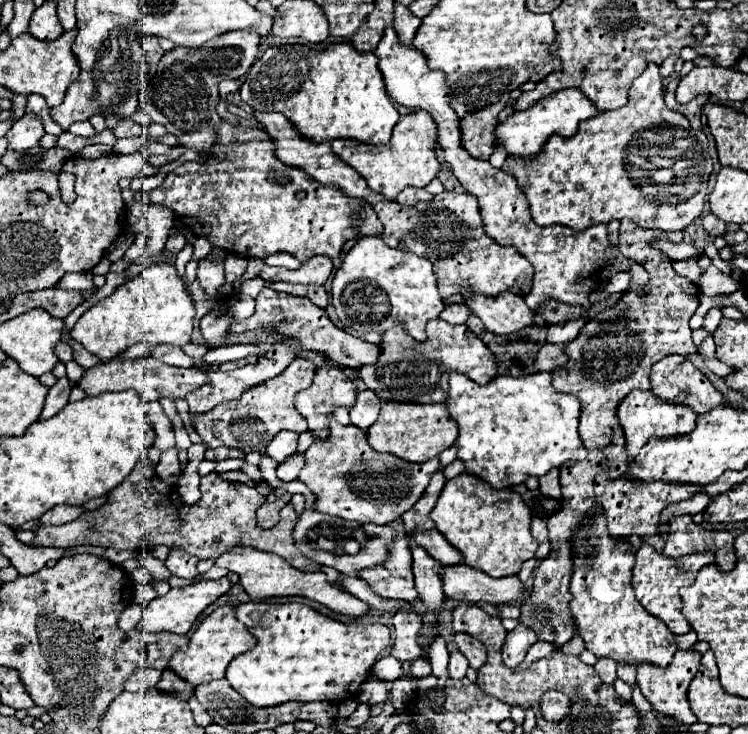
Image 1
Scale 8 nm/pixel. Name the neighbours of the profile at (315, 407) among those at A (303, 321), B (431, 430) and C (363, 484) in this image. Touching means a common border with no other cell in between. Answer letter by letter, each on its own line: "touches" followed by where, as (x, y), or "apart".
A: touches (334, 362)
B: apart
C: touches (328, 429)

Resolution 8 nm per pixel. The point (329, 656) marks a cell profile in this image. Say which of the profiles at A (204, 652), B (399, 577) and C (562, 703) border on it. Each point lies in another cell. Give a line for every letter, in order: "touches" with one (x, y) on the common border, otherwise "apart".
A: touches (251, 635)
B: apart
C: apart

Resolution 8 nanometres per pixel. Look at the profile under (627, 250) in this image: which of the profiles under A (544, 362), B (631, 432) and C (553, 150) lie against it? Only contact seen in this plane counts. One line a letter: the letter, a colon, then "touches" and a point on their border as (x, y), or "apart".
A: touches (565, 362)
B: touches (621, 402)
C: touches (650, 228)

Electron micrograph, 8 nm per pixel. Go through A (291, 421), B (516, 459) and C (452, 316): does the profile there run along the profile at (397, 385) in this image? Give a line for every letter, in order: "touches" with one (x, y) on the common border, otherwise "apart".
A: apart
B: touches (468, 378)
C: touches (446, 321)

